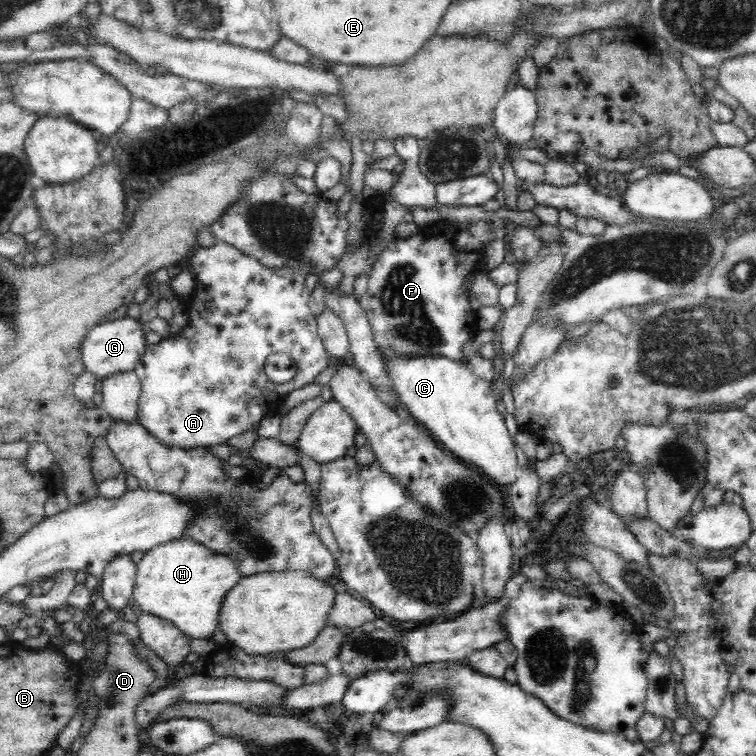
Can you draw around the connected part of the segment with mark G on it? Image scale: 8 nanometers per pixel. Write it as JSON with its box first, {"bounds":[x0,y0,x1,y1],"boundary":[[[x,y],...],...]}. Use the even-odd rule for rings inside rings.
{"bounds":[81,315,145,381],"boundary":[[[128,315],[112,321],[104,321],[92,327],[81,344],[84,371],[94,373],[100,381],[111,374],[132,371],[145,352],[143,330],[142,324]]]}

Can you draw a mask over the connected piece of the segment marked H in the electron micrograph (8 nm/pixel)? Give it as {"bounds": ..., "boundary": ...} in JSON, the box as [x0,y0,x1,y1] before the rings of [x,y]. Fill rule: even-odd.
{"bounds":[133,538,241,639],"boundary":[[[180,538],[154,546],[136,563],[136,577],[133,587],[133,598],[138,613],[150,614],[161,620],[174,624],[182,633],[192,639],[212,639],[218,629],[218,618],[225,595],[237,586],[241,580],[237,564],[227,555],[217,554],[193,539]]]}

